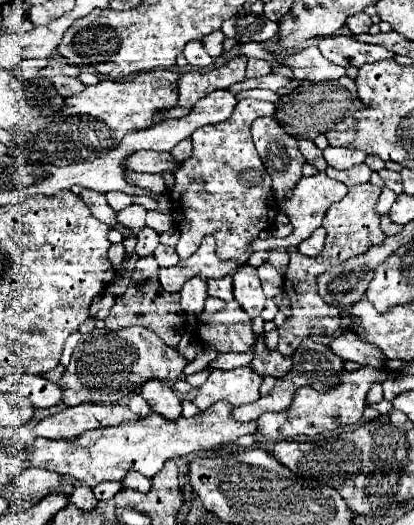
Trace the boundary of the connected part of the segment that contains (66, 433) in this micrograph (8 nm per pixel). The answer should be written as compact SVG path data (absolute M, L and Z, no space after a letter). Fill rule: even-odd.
M79 404L63 408L57 414L45 416L33 426L33 434L53 438L53 440L71 440L79 434L95 428L117 426L125 420L139 418L129 410L129 406L115 404Z

